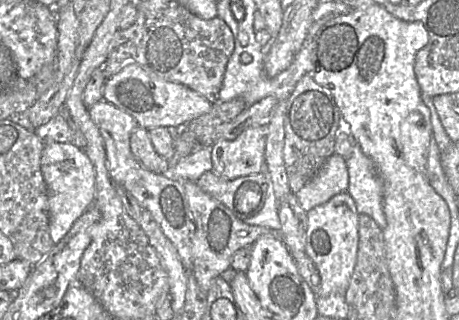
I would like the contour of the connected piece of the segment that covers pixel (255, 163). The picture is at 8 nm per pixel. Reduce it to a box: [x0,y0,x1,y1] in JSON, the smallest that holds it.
[210,126,267,179]

